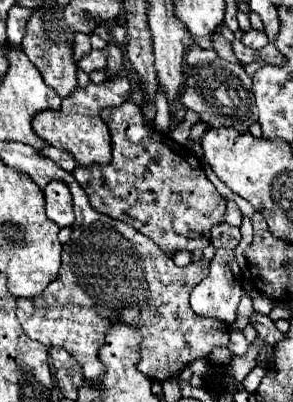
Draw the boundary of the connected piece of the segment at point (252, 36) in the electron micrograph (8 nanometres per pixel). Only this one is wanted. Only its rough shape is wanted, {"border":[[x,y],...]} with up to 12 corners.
{"border":[[249,29],[243,41],[251,49],[261,49],[269,43],[265,31]]}

